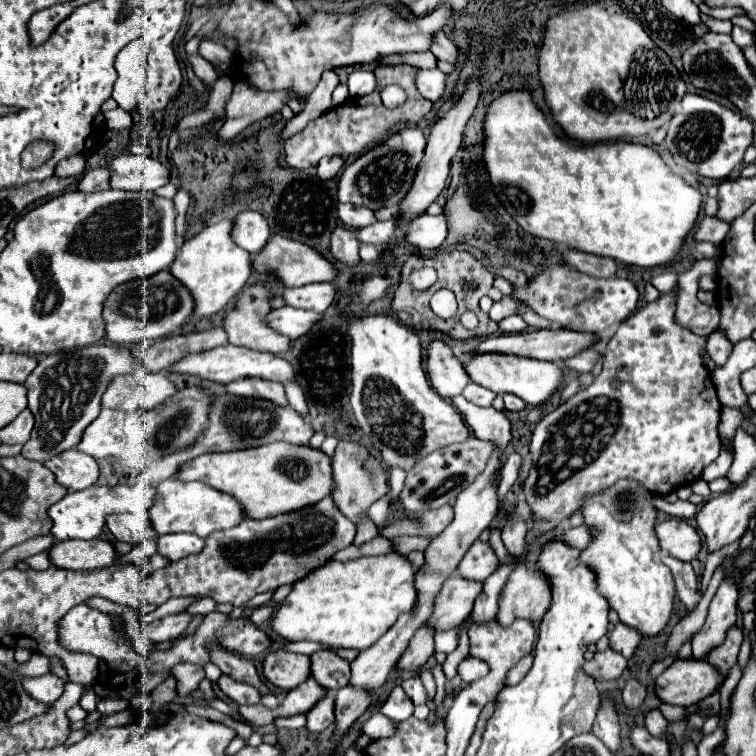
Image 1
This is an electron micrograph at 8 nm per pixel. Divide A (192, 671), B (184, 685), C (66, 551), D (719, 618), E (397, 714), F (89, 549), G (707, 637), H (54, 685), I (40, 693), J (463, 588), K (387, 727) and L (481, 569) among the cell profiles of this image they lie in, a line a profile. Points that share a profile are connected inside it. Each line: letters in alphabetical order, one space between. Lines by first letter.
A B
C F
D G
E
H I
J
K
L

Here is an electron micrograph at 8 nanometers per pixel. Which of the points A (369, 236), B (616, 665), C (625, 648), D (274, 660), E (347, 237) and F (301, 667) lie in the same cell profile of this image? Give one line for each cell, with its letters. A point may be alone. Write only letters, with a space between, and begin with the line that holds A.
A
B
C
D F
E

